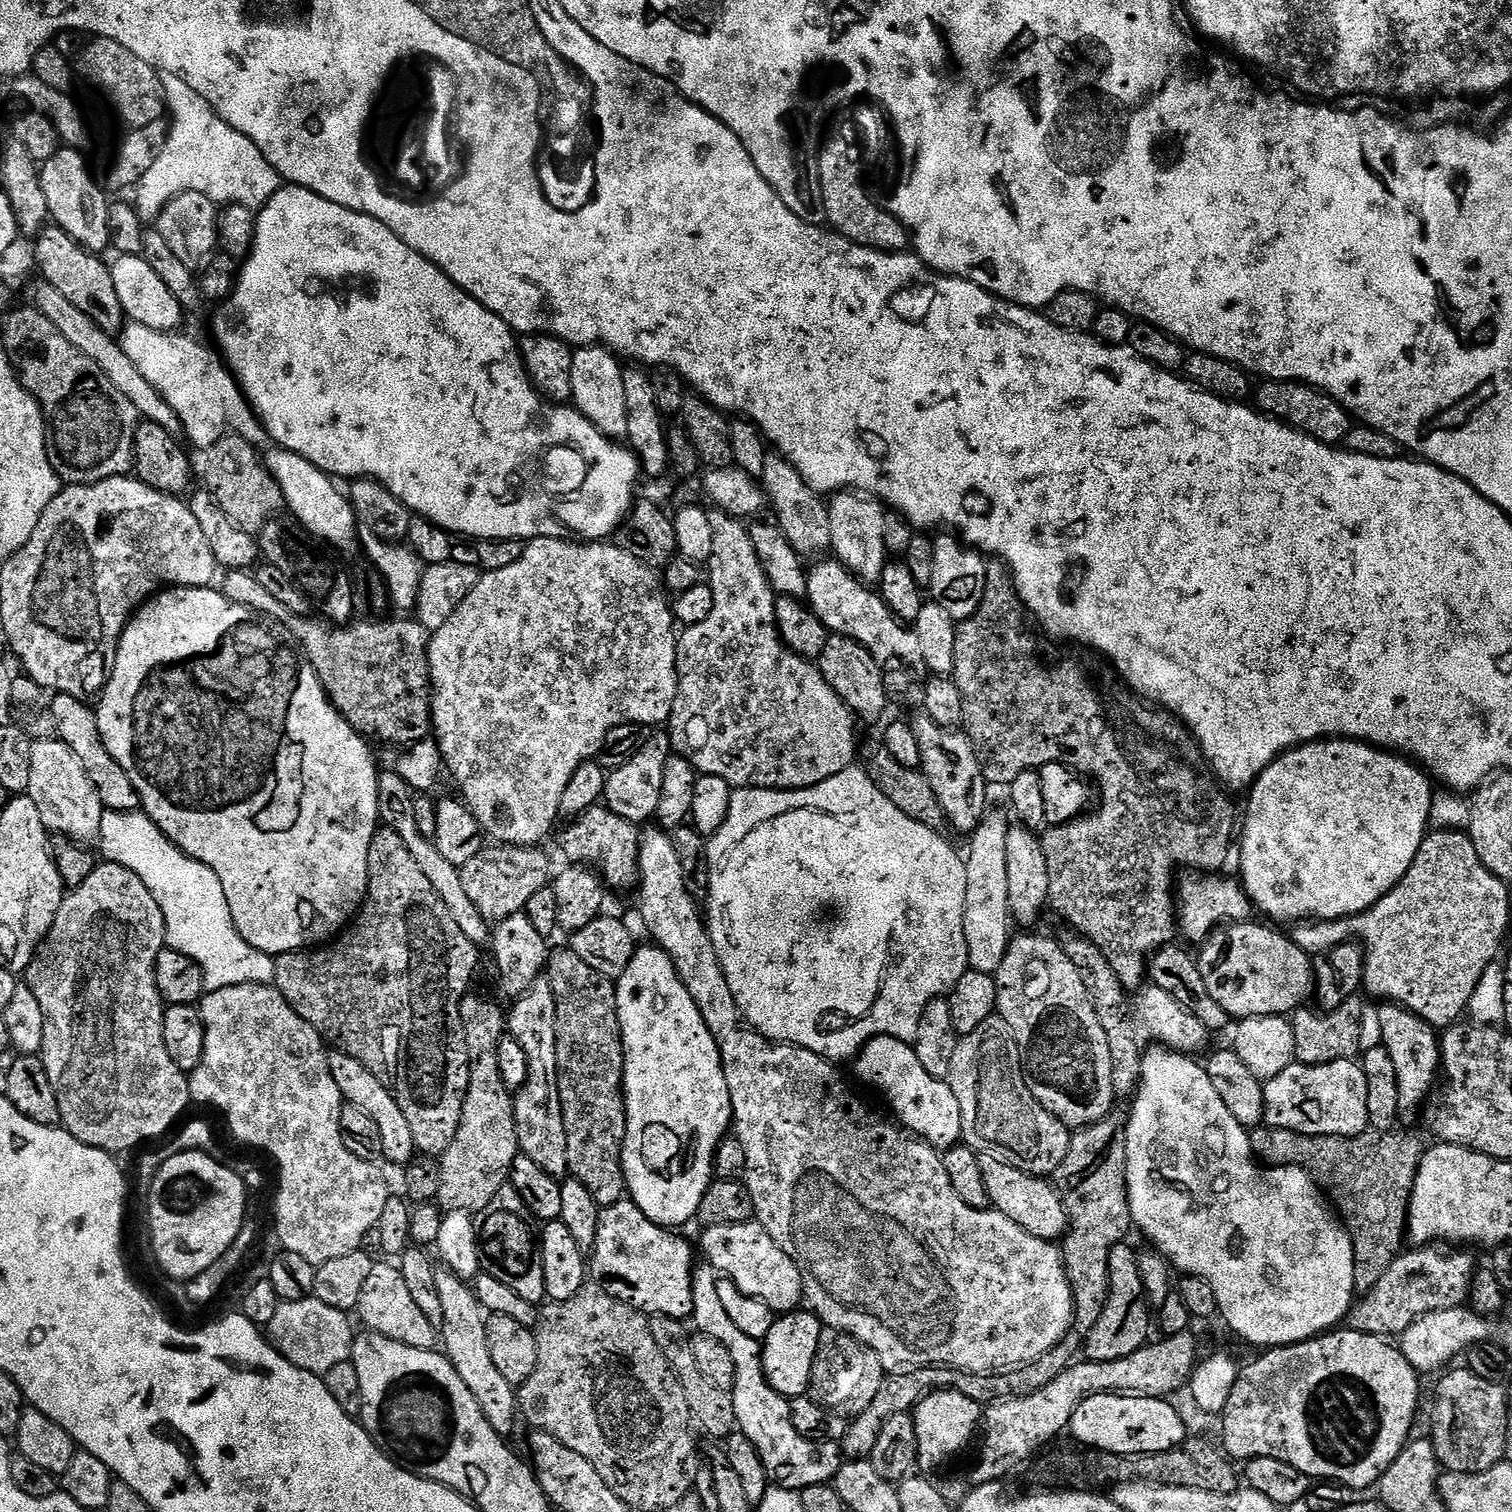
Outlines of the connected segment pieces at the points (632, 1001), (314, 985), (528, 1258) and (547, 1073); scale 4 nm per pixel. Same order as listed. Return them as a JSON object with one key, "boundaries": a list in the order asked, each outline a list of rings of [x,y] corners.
{"boundaries":[[[[655,946],[637,947],[636,953],[630,958],[630,964],[615,981],[616,1005],[618,1006],[618,1022],[620,1023],[620,1037],[624,1043],[624,1105],[626,1106],[626,1138],[622,1150],[624,1163],[624,1182],[627,1195],[661,1228],[669,1230],[679,1229],[679,1224],[696,1220],[696,1211],[702,1204],[706,1190],[712,1185],[714,1173],[712,1163],[716,1157],[716,1147],[729,1135],[732,1128],[732,1103],[730,1090],[726,1090],[726,1074],[722,1070],[722,1058],[718,1054],[718,1046],[706,1030],[706,1022],[702,1022],[702,1014],[698,1006],[694,1006],[694,998],[690,998],[690,990],[682,986],[682,978],[678,978],[678,970],[674,970],[674,962],[667,954]]],[[[383,826],[377,827],[374,838],[370,842],[370,858],[368,859],[368,895],[365,896],[363,904],[360,905],[360,911],[356,913],[354,919],[333,939],[331,942],[325,943],[323,946],[317,947],[315,950],[301,950],[299,952],[284,952],[282,955],[275,957],[276,962],[276,979],[274,987],[282,994],[282,998],[286,998],[286,1002],[290,1002],[290,1006],[302,1018],[306,1018],[306,1022],[310,1022],[310,1026],[314,1026],[314,1030],[318,1030],[320,1035],[333,1049],[350,1054],[350,1058],[358,1058],[358,1062],[362,1062],[362,1066],[366,1066],[366,1070],[370,1070],[370,1074],[374,1074],[378,1078],[378,1082],[382,1082],[382,1086],[386,1086],[386,1090],[390,1090],[390,1094],[394,1094],[394,1098],[401,1108],[402,1114],[406,1114],[406,1119],[410,1121],[410,1130],[414,1134],[414,1142],[416,1143],[417,1153],[426,1156],[435,1156],[437,1158],[444,1155],[445,1150],[450,1146],[450,1142],[454,1142],[454,1134],[458,1134],[458,1126],[462,1118],[462,1106],[466,1098],[466,1090],[470,1082],[470,1066],[468,1065],[468,1047],[466,1046],[466,1034],[462,1026],[462,1018],[460,1017],[460,1004],[465,996],[469,995],[472,984],[472,975],[476,972],[476,963],[480,960],[481,949],[477,945],[470,942],[470,938],[466,938],[466,934],[462,934],[462,930],[458,930],[458,922],[454,922],[454,918],[450,918],[450,910],[446,910],[446,902],[442,902],[442,898],[438,894],[438,890],[434,890],[434,886],[430,886],[430,881],[426,878],[426,874],[422,874],[422,869],[418,867],[418,862],[414,862],[414,854],[410,854],[410,850],[406,850],[406,842],[402,842],[402,838],[398,838],[398,834],[394,834],[394,830]]],[[[506,1183],[490,1206],[475,1213],[476,1241],[480,1247],[480,1267],[487,1275],[498,1278],[526,1302],[540,1306],[546,1300],[546,1278],[542,1278],[542,1250],[538,1235],[538,1221],[530,1214],[526,1202],[518,1198],[518,1190]]],[[[541,978],[535,980],[530,986],[530,990],[526,990],[526,994],[515,997],[514,1003],[516,1004],[511,1009],[510,1007],[506,1012],[506,1032],[507,1035],[512,1036],[519,1044],[522,1045],[522,1050],[526,1050],[527,1065],[529,1066],[529,1073],[526,1074],[526,1086],[522,1086],[516,1093],[514,1093],[514,1099],[512,1105],[514,1106],[514,1122],[516,1123],[516,1133],[518,1134],[518,1146],[520,1152],[526,1158],[532,1159],[534,1162],[538,1162],[538,1166],[542,1166],[542,1170],[546,1170],[546,1174],[555,1176],[557,1178],[564,1178],[568,1176],[568,1163],[566,1162],[566,1126],[562,1122],[562,1106],[560,1105],[560,1099],[558,1098],[558,1038],[556,1037],[556,1007],[554,1006],[554,990],[550,986],[550,982],[547,978]]]]}

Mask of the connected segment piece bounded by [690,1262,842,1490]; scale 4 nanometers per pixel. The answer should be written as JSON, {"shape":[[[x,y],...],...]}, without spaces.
{"shape":[[[707,1262],[697,1263],[693,1267],[694,1304],[690,1320],[695,1331],[710,1334],[710,1338],[718,1338],[718,1342],[730,1350],[730,1358],[734,1358],[734,1386],[731,1393],[737,1429],[754,1444],[762,1466],[768,1471],[769,1481],[775,1487],[799,1490],[835,1481],[842,1463],[841,1445],[807,1440],[798,1434],[798,1430],[794,1430],[794,1422],[790,1422],[789,1397],[775,1392],[764,1373],[760,1357],[761,1341],[742,1334],[742,1330],[734,1326],[734,1321],[722,1307],[722,1301],[718,1298],[720,1279],[716,1269]]]}

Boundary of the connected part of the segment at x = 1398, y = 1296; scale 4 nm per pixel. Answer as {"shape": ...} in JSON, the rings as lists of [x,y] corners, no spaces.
{"shape":[[[1416,1246],[1411,1250],[1413,1252],[1401,1251],[1396,1260],[1390,1262],[1390,1270],[1353,1303],[1346,1317],[1351,1331],[1396,1338],[1418,1318],[1438,1310],[1461,1307],[1467,1301],[1472,1274],[1478,1268],[1468,1253],[1471,1251],[1445,1250],[1440,1246]]]}

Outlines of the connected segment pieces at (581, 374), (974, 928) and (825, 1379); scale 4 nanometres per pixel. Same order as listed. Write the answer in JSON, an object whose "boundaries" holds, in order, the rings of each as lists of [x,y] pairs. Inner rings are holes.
{"boundaries":[[[[591,344],[585,348],[576,348],[570,362],[571,403],[581,414],[609,438],[626,437],[626,393],[622,374],[625,365],[618,359],[616,353]]],[[[989,811],[976,831],[971,833],[966,851],[966,914],[964,915],[964,933],[968,966],[973,972],[995,974],[1006,958],[1008,942],[1012,939],[1008,911],[1008,883],[1006,882],[1006,834],[1010,827],[1009,813]]],[[[824,1328],[818,1338],[818,1354],[814,1354],[814,1370],[810,1395],[824,1408],[833,1409],[849,1418],[866,1410],[874,1402],[874,1394],[884,1385],[886,1373],[878,1354],[858,1338],[836,1328]]]]}

